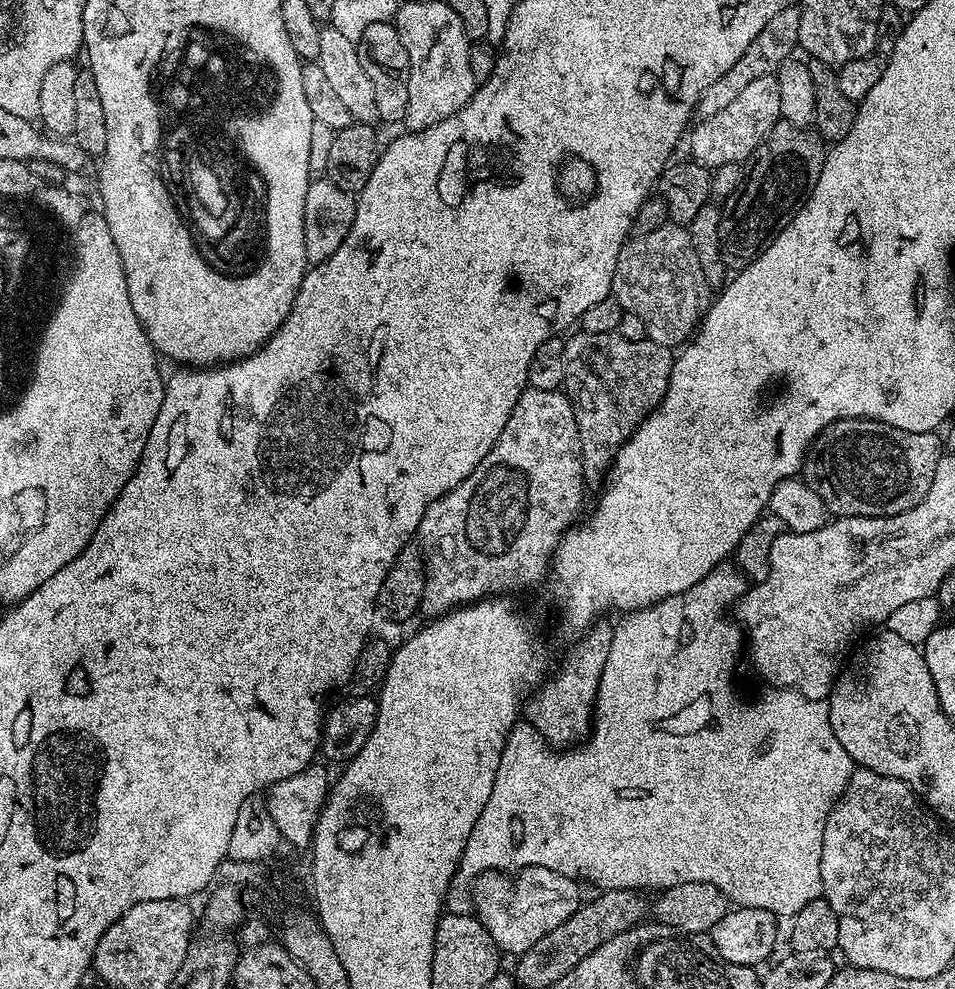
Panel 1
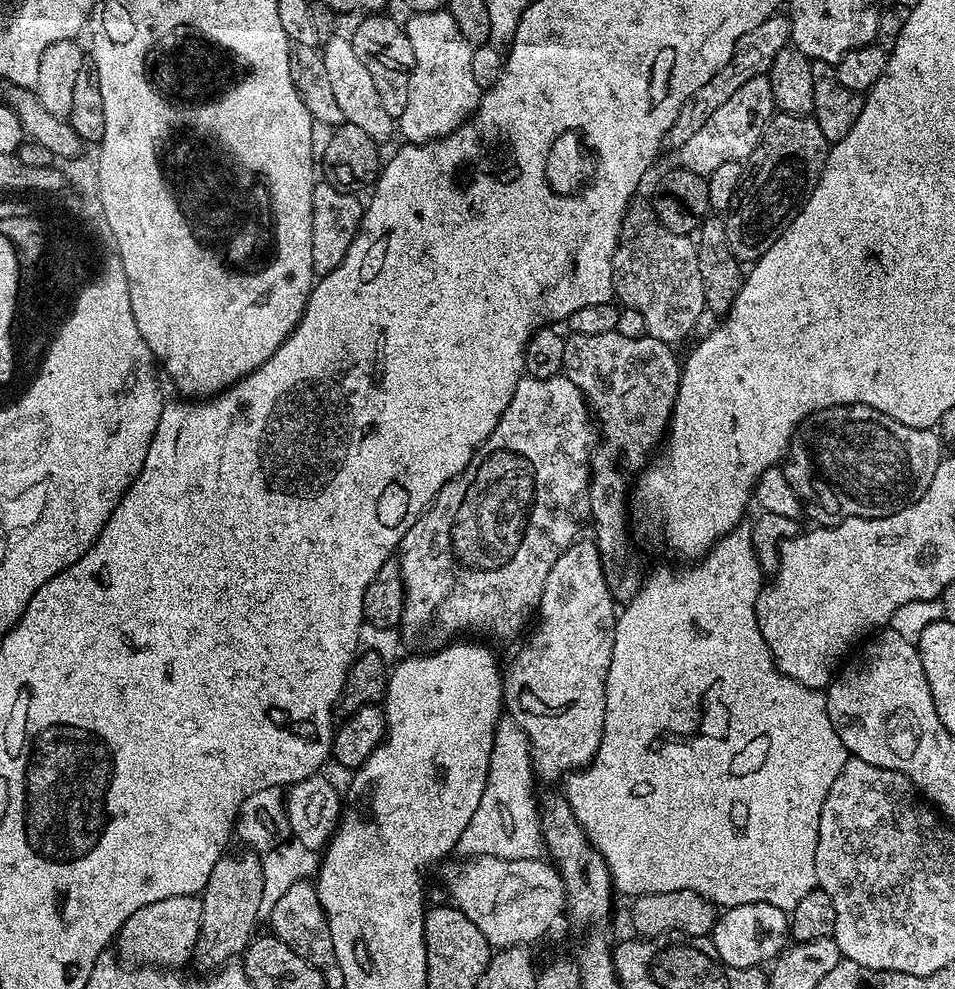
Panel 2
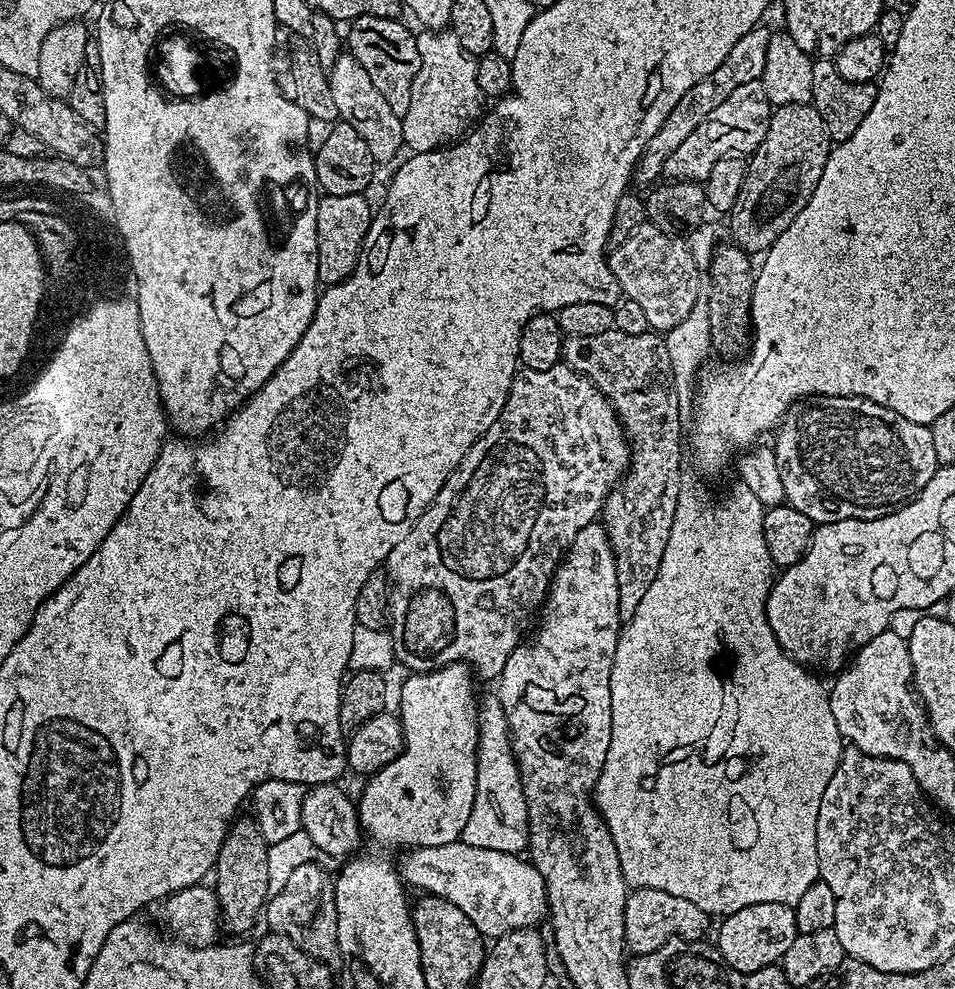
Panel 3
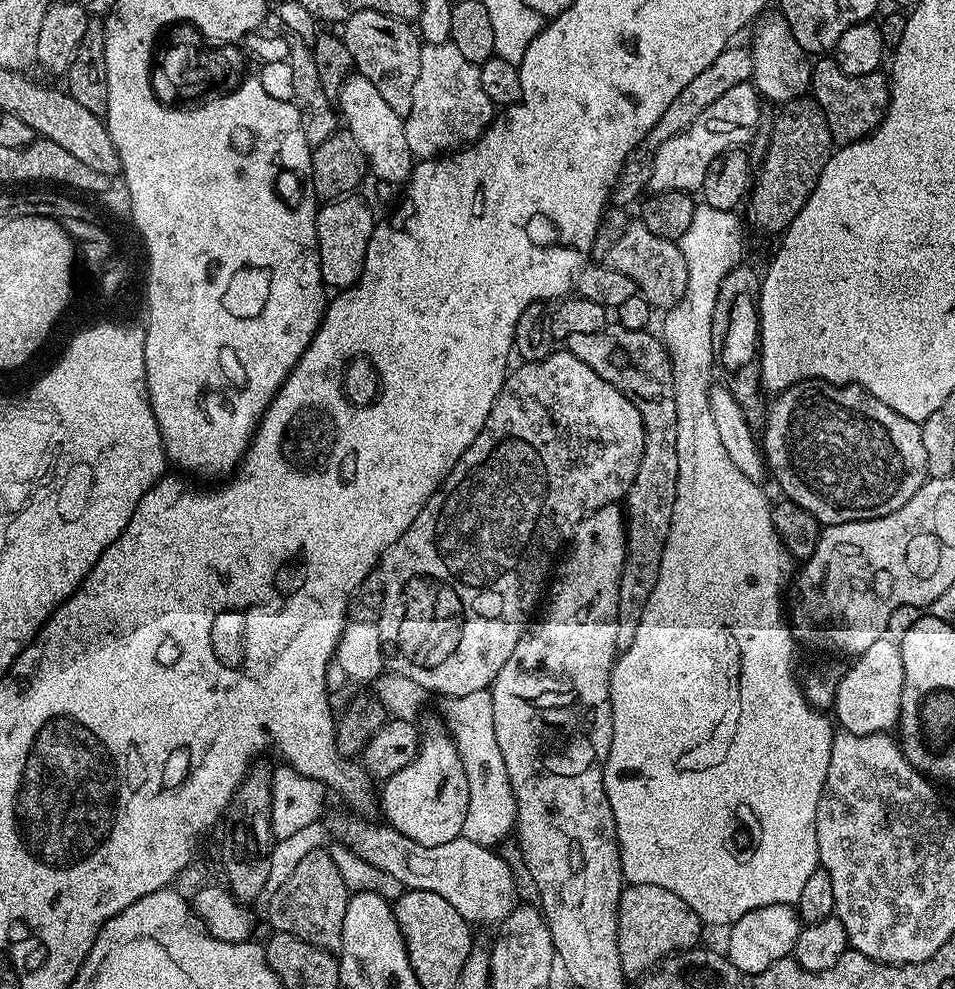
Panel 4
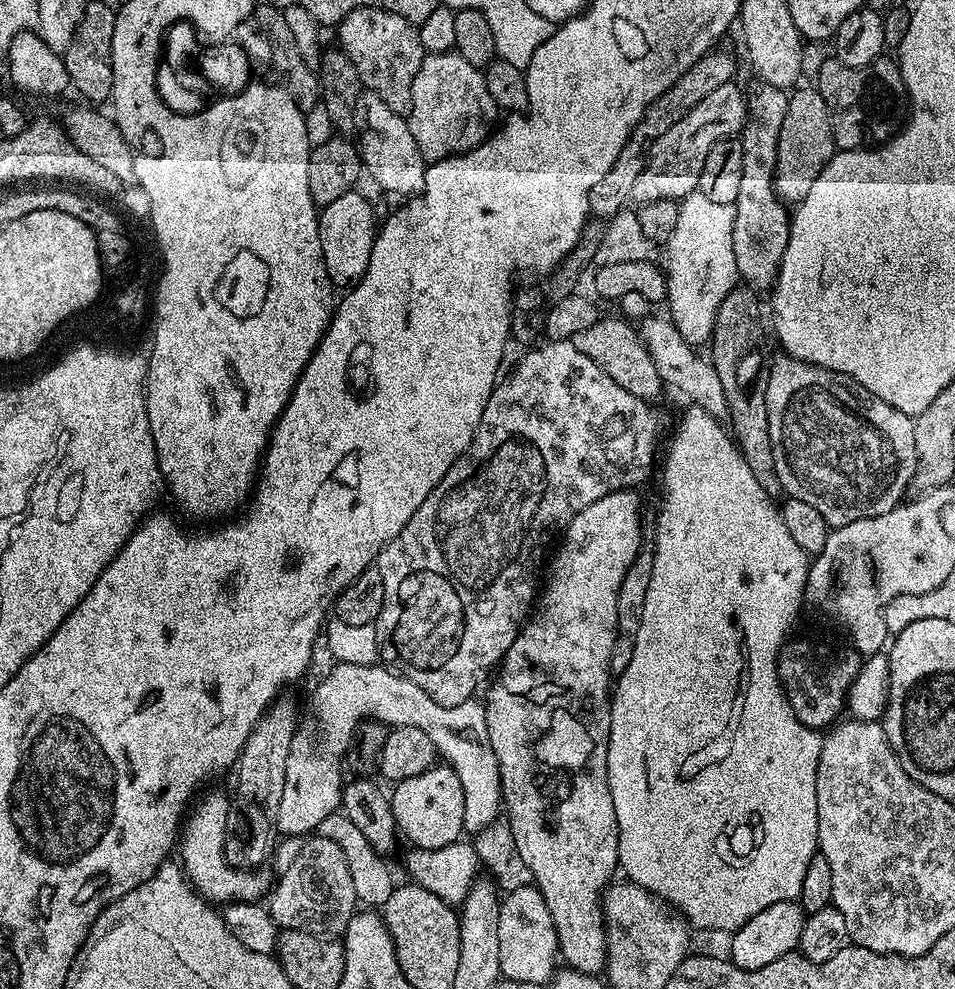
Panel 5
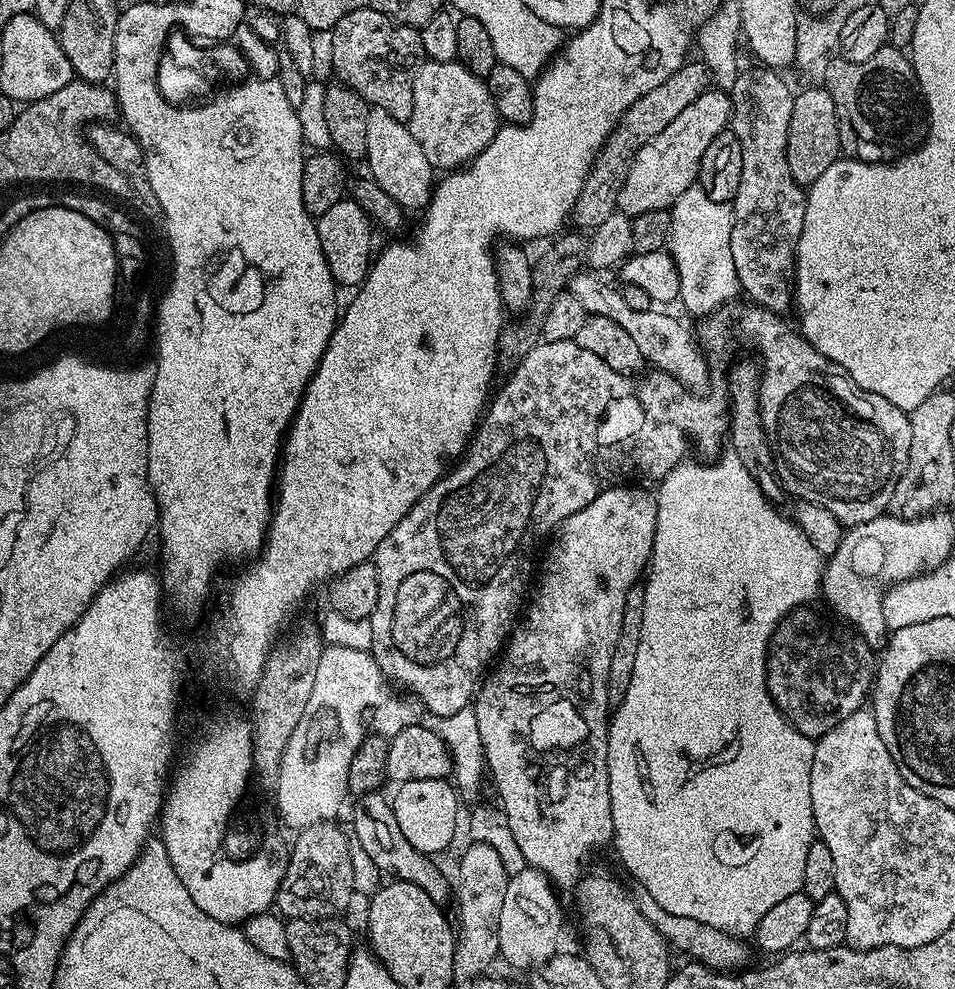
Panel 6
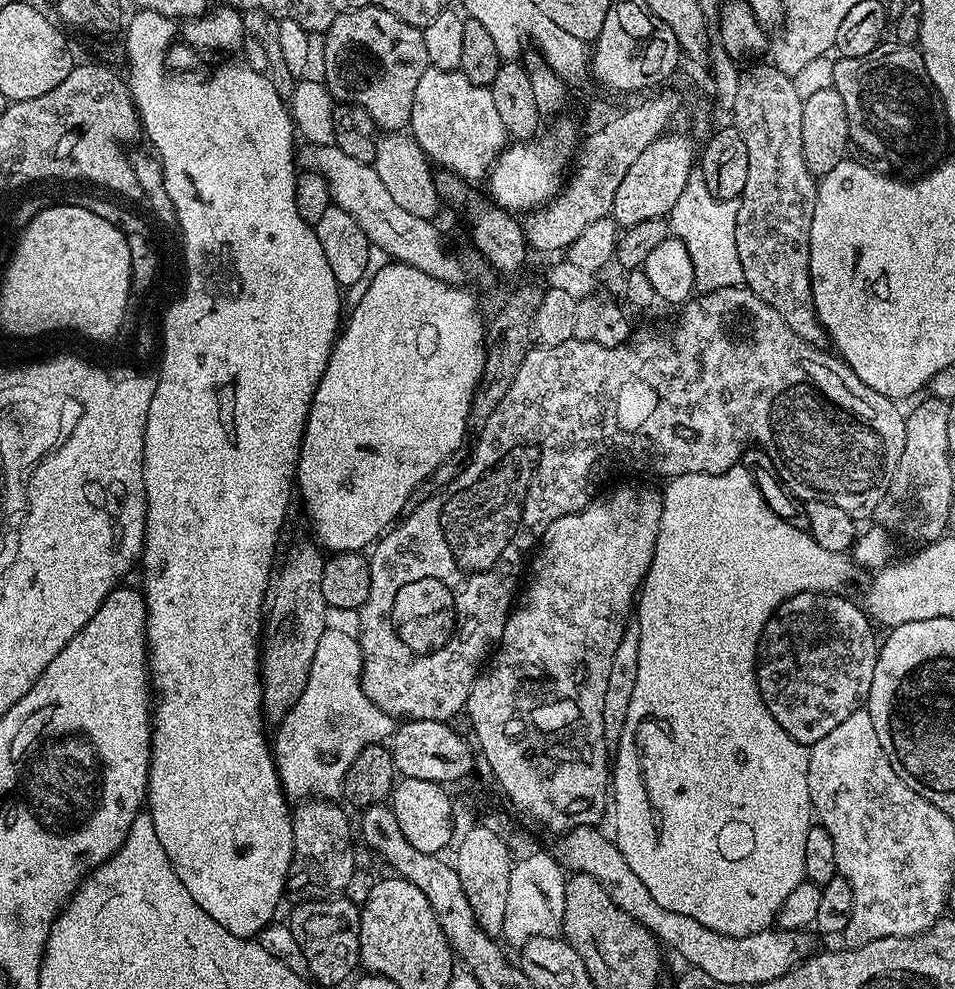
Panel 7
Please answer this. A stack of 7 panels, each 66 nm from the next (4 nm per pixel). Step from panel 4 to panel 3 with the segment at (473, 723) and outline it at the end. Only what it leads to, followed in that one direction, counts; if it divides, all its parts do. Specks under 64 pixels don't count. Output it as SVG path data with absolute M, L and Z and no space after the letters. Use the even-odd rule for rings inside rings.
M492 694L479 701L480 741L476 751L476 789L474 790L474 810L470 810L470 818L466 822L466 830L462 830L460 840L470 846L480 846L491 850L523 853L528 847L528 811L526 810L526 794L520 781L520 767L516 765L516 755L512 752L512 737L508 735L508 723L502 710L499 695Z

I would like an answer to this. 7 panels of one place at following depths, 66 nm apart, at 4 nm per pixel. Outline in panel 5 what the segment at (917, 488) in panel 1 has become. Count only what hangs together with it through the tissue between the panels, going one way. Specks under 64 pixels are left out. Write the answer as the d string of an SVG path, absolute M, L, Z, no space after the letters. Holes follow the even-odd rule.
M781 355L781 360L771 365L768 373L768 389L766 390L766 406L770 414L770 442L774 446L774 466L776 480L785 488L787 495L802 502L809 503L814 509L830 522L832 528L841 528L850 522L858 522L862 518L874 518L894 510L905 499L904 491L909 491L916 473L916 447L914 446L915 419L902 410L890 407L882 398L870 394L862 385L851 380L841 372L831 372L829 368L820 368L816 364L807 364L804 360L793 360L791 356Z

